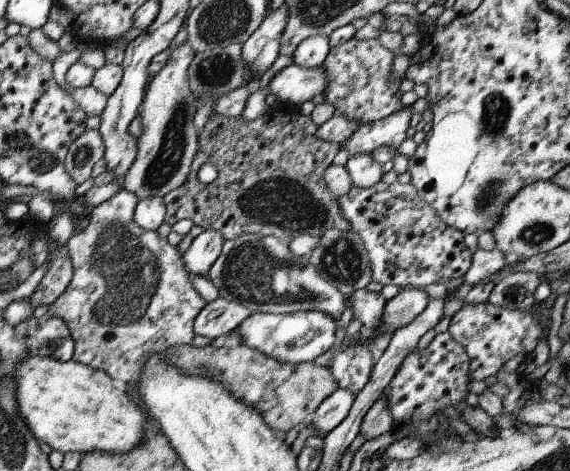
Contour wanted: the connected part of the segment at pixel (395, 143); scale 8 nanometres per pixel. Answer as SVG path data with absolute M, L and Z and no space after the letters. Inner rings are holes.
M412 106L400 110L398 114L392 114L384 120L378 120L372 124L362 124L340 146L346 150L348 158L358 156L358 154L372 154L376 148L382 148L382 146L398 150L398 146L406 140L404 134L410 128L408 126L410 116L412 116Z

